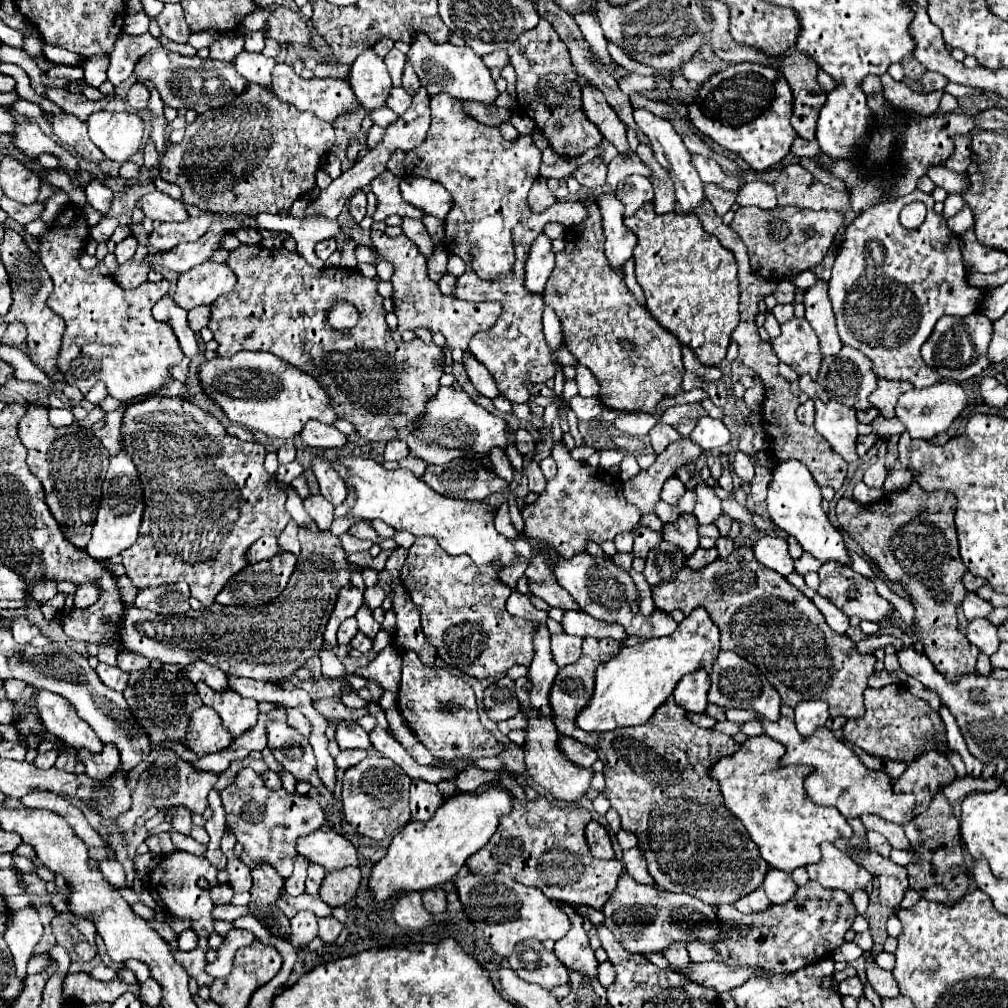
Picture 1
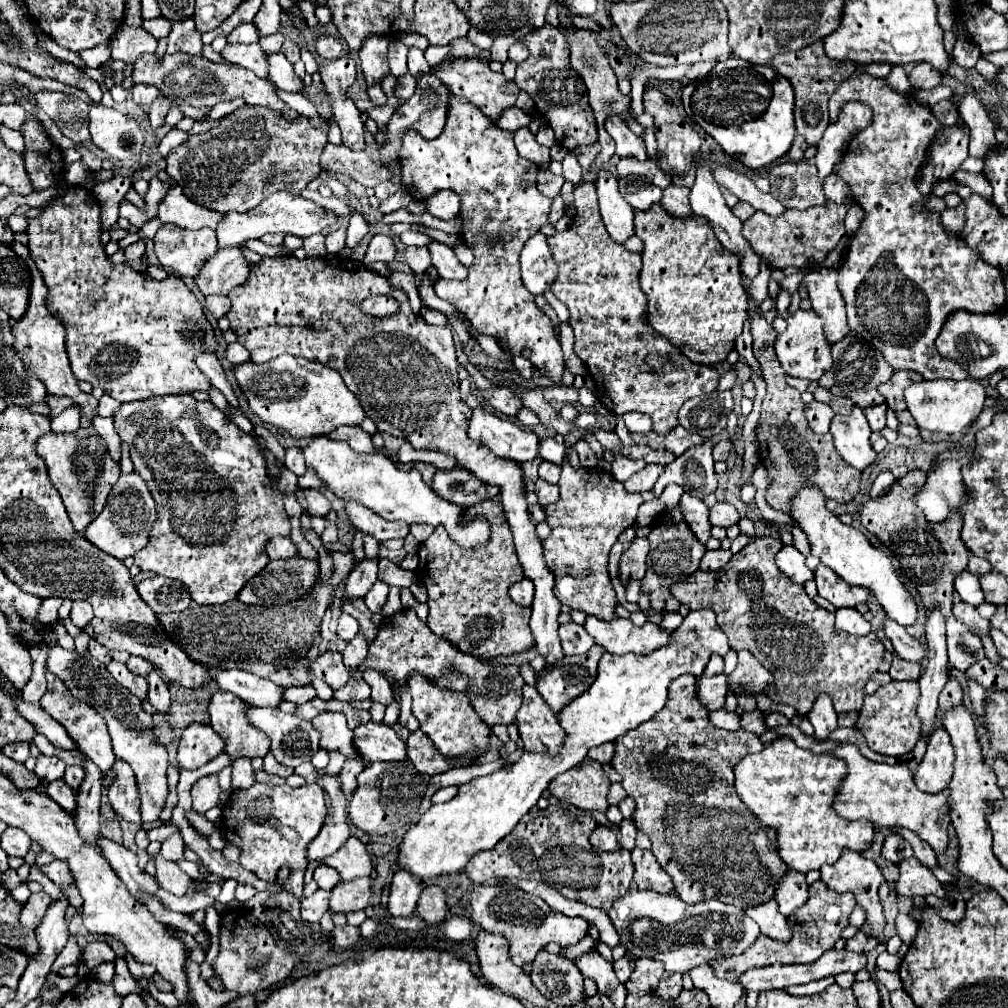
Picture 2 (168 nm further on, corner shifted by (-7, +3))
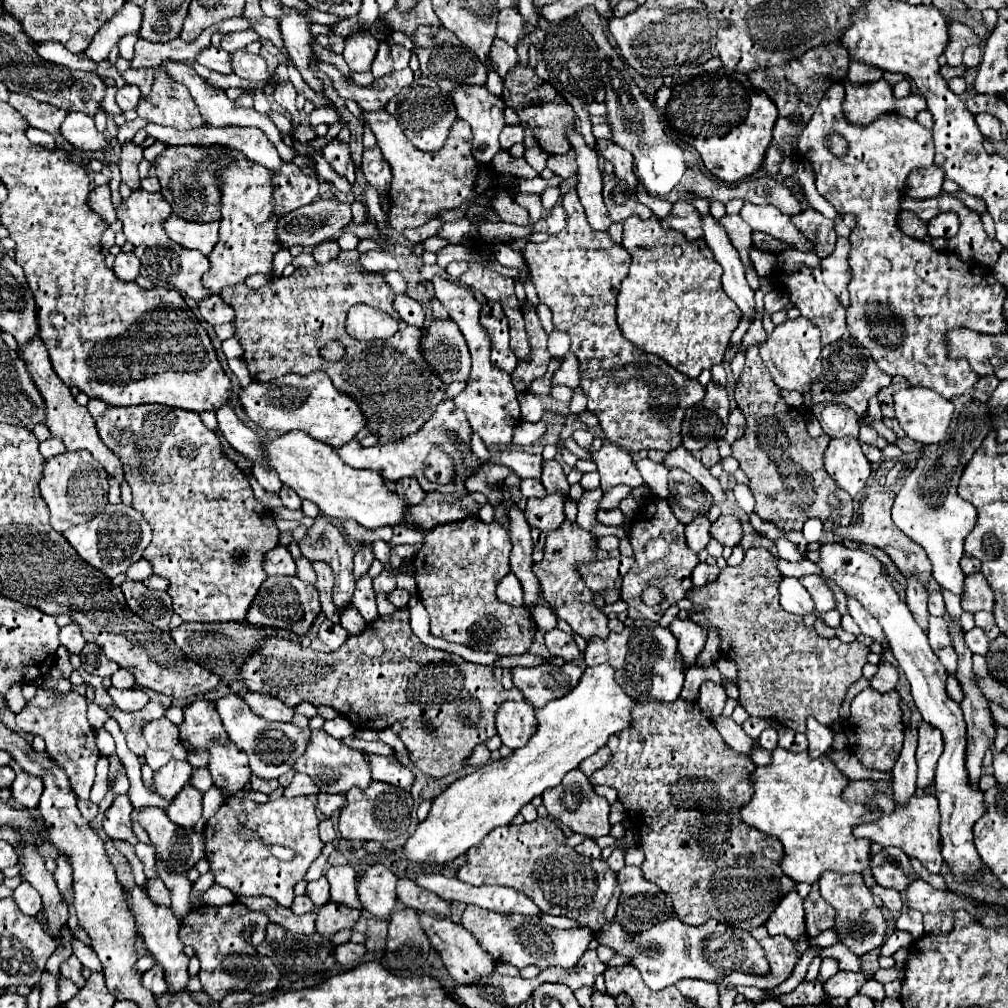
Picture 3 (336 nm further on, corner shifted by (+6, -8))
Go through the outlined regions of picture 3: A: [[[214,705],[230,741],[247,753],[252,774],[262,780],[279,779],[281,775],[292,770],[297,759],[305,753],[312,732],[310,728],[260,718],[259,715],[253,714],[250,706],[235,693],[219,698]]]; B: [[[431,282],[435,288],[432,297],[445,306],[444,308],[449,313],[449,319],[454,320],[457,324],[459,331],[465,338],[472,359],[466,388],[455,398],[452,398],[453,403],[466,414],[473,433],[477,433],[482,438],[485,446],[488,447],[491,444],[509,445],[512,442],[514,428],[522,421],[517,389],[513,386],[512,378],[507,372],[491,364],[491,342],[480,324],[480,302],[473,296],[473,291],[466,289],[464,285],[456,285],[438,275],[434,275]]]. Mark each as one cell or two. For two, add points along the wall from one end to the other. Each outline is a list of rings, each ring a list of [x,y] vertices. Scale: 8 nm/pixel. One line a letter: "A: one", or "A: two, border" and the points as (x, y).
A: one
B: one

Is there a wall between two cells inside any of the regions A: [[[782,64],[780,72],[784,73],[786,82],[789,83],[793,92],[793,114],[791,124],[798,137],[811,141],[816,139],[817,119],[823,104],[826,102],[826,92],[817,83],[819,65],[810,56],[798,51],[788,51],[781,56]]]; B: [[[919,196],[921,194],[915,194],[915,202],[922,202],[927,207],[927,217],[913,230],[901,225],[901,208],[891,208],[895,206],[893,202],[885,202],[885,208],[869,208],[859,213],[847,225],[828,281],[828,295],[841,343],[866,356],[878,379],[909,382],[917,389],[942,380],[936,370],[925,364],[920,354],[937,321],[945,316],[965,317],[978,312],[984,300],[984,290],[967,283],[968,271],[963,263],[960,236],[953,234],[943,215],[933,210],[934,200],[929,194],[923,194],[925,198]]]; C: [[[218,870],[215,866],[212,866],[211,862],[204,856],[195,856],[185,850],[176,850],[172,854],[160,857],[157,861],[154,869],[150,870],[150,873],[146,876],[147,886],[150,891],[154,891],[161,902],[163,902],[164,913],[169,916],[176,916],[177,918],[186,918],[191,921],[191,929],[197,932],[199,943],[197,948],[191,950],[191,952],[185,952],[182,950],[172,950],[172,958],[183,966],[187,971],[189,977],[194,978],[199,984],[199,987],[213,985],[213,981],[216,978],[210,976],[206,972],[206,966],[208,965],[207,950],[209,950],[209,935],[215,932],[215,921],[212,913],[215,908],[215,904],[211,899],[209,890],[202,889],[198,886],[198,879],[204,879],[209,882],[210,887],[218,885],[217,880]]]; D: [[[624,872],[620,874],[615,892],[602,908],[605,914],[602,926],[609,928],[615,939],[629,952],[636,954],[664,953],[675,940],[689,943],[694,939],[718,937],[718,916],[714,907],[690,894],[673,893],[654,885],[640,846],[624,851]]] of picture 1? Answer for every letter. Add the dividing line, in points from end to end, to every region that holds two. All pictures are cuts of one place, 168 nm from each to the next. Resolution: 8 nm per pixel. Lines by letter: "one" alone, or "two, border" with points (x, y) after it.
A: one
B: one
C: one
D: two, border (624, 871), (639, 883), (653, 885)

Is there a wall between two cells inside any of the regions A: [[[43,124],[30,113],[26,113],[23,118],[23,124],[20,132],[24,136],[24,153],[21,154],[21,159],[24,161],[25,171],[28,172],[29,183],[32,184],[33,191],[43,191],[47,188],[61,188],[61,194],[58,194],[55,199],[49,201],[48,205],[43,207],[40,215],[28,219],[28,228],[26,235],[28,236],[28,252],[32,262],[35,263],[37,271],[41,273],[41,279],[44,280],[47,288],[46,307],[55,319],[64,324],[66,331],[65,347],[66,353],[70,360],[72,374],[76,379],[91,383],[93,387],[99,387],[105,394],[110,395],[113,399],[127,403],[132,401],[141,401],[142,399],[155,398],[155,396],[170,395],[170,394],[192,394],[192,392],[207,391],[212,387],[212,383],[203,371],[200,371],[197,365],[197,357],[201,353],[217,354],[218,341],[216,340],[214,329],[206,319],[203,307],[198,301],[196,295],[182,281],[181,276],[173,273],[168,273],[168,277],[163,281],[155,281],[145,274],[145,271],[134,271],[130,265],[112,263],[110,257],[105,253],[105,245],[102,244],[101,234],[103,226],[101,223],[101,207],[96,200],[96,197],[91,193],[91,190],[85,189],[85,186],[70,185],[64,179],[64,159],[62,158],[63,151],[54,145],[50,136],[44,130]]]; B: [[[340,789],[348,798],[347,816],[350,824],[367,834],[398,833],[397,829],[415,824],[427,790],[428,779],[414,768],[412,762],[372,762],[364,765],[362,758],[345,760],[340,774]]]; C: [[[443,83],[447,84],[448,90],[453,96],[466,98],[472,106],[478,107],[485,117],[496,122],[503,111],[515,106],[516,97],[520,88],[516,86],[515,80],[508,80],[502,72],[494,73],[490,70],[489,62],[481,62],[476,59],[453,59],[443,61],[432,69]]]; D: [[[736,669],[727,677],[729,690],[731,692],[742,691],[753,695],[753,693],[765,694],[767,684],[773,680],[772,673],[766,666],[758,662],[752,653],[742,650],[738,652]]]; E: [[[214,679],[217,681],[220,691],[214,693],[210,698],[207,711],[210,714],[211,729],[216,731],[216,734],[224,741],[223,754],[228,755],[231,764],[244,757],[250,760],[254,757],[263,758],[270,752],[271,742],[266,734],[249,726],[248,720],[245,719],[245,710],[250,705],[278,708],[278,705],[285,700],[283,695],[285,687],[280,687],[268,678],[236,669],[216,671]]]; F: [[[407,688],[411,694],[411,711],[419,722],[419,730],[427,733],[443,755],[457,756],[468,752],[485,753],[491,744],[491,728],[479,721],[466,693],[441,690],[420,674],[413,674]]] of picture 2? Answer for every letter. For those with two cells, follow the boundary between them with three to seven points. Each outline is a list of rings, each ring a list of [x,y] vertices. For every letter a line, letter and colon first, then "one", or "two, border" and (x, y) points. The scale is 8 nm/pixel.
A: one
B: two, border (365, 766), (356, 776), (357, 786), (349, 799)
C: one
D: one
E: two, border (220, 690), (236, 694), (250, 704)
F: one

